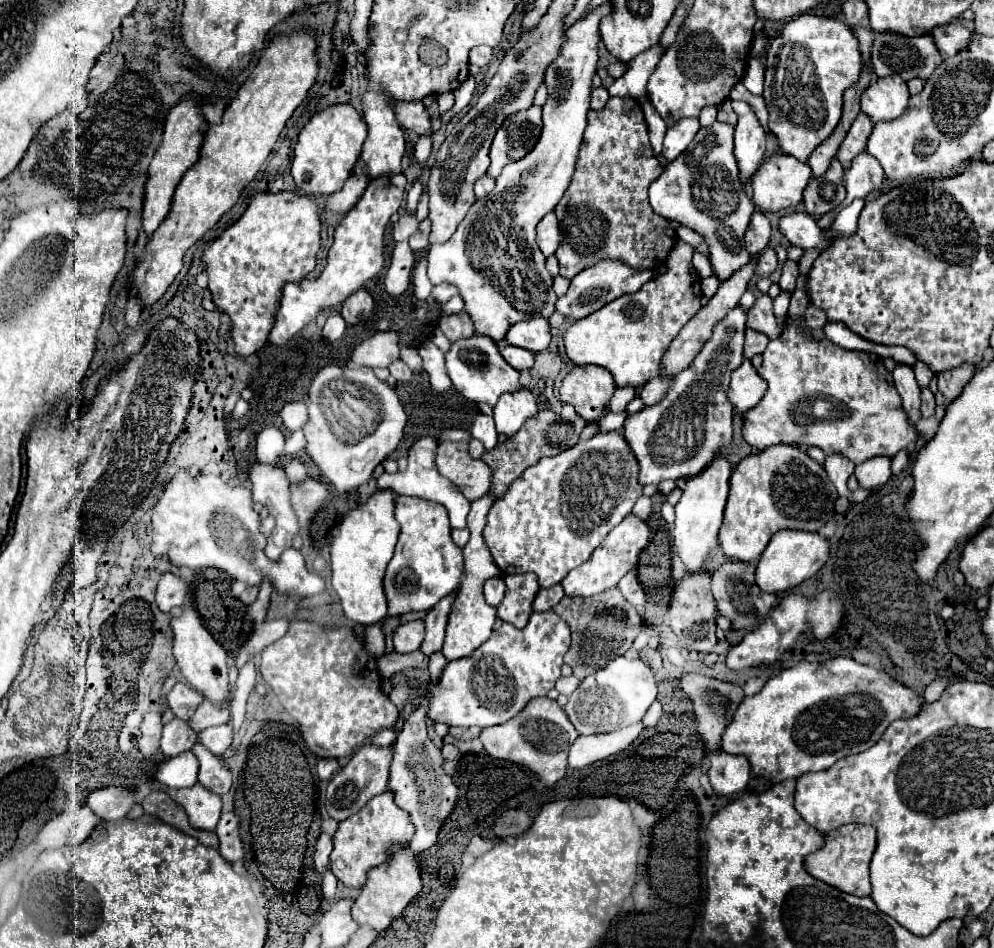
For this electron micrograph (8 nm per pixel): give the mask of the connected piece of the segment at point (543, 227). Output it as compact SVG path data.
M554 212L546 214L546 216L540 220L536 232L538 232L538 234L536 234L536 242L538 242L540 250L542 250L542 254L544 254L544 256L552 256L552 254L556 252L558 244L560 244L560 228L558 228L558 218L556 218L556 214L554 214Z

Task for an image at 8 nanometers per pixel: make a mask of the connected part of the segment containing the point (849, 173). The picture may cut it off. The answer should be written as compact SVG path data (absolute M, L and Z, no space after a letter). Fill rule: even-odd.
M862 152L860 156L854 158L852 166L844 172L844 180L846 180L848 194L842 204L848 206L854 198L868 198L872 194L878 194L884 182L884 170L876 158Z

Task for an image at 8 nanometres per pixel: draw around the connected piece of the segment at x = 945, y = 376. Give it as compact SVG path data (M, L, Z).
M962 364L958 368L940 372L938 374L938 390L944 394L946 400L954 400L962 392L962 388L968 384L974 370L976 368L970 366L970 364Z

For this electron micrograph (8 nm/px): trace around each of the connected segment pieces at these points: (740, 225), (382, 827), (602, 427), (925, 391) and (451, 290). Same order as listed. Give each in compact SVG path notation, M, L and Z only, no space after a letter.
M714 122L710 128L700 128L692 144L670 164L650 186L650 206L656 214L680 222L700 232L710 246L710 262L720 280L730 278L740 266L750 260L744 250L744 232L756 204L746 194L740 182L740 170L734 158L734 126Z
M386 790L384 794L378 794L360 810L358 814L346 818L338 824L336 834L332 836L334 850L330 854L330 870L334 876L348 888L362 888L366 882L366 872L374 866L386 864L390 858L392 846L408 846L412 840L412 834L416 832L416 826L412 826L412 820L408 818L408 812L396 806L392 798L392 790Z
M606 412L600 420L598 420L598 432L610 432L610 430L620 430L622 424L626 420L626 412L622 414L614 414L614 412Z
M922 388L920 390L922 394L922 416L928 418L934 414L934 408L936 408L936 400L934 400L934 394L930 392L930 388Z
M446 282L434 286L434 290L432 290L432 296L434 296L434 300L436 300L440 306L444 306L454 294L458 294L458 288L452 286L452 284L446 284Z

